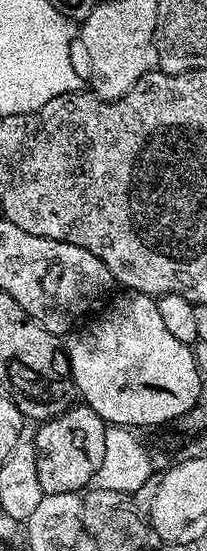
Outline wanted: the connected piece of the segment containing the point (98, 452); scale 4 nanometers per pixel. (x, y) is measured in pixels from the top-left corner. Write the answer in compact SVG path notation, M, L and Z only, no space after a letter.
M76 404L65 414L60 414L57 418L41 421L37 426L40 427L36 430L34 445L36 455L38 456L38 484L42 484L44 495L57 494L58 492L75 494L91 487L97 481L97 474L102 468L103 457L105 455L105 422L88 406Z

